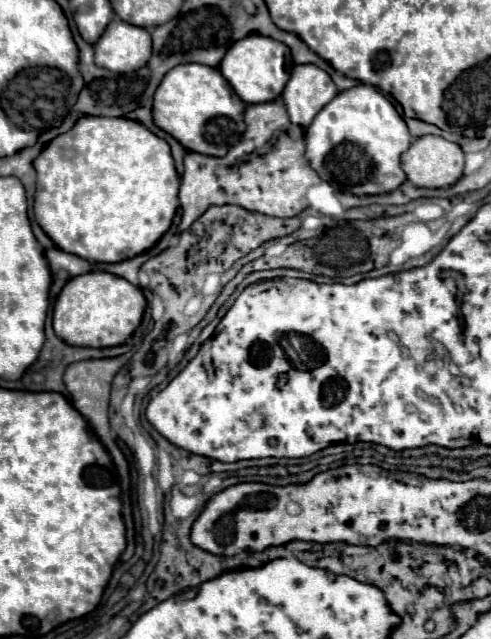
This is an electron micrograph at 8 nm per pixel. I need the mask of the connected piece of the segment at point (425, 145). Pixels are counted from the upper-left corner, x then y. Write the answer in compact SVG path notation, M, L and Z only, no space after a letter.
M418 137L402 155L402 171L416 187L450 187L464 169L462 149L444 137Z

